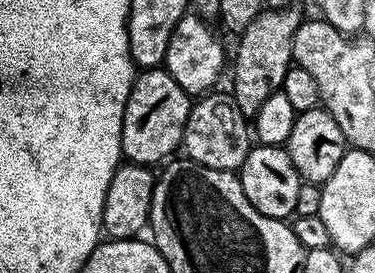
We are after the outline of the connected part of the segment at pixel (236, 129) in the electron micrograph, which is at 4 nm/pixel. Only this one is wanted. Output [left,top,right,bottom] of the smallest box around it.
[182,91,253,171]

